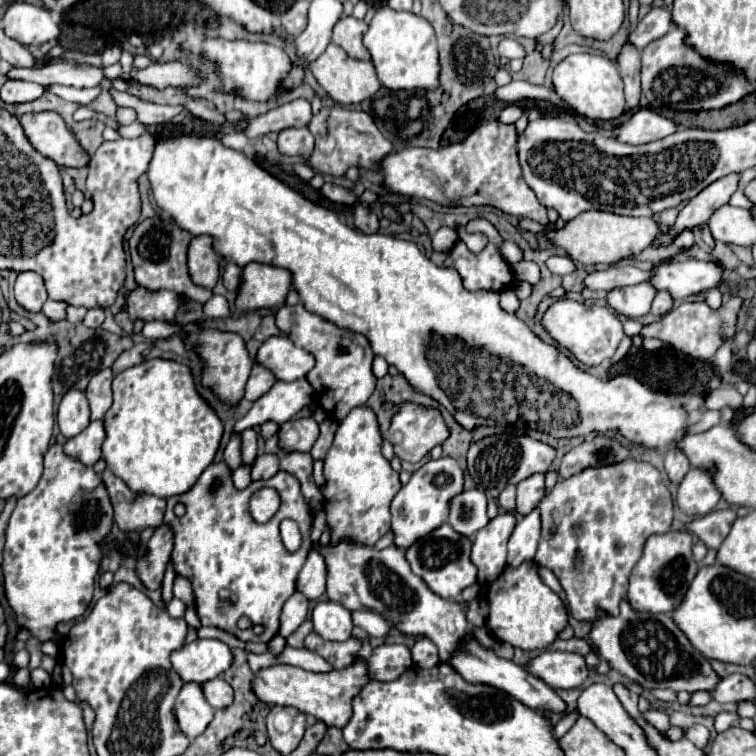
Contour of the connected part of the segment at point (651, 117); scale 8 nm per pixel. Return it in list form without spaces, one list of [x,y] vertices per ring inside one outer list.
[[[640,109],[632,115],[632,119],[618,127],[618,139],[630,145],[642,145],[650,141],[664,139],[678,131],[678,125],[650,109]]]

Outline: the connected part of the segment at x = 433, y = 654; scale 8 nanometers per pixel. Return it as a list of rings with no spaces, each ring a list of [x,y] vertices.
[[[426,637],[418,639],[416,645],[412,647],[412,659],[414,659],[414,663],[416,663],[418,667],[422,667],[422,669],[426,669],[426,667],[436,667],[436,665],[440,663],[436,645],[434,645],[430,639],[426,639]]]

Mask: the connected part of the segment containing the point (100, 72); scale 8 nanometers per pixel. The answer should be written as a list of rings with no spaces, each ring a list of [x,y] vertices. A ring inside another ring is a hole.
[[[48,65],[48,67],[32,67],[32,69],[12,69],[8,71],[10,79],[26,79],[40,85],[72,85],[72,87],[96,87],[102,83],[102,79],[114,81],[122,79],[124,71],[122,65],[110,65],[110,67],[94,67],[94,65]]]

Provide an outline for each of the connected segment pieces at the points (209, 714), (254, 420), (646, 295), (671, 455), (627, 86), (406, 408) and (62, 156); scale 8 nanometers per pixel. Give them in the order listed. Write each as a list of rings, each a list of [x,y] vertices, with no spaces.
[[[184,683],[176,699],[176,719],[188,739],[198,737],[214,719],[214,709],[208,705],[200,685]]]
[[[298,379],[292,383],[276,381],[274,387],[264,393],[264,397],[254,401],[248,415],[236,421],[234,431],[242,433],[246,427],[262,425],[264,421],[276,421],[282,425],[290,421],[300,409],[308,407],[312,403],[312,395],[314,389],[312,385],[308,385],[306,379]]]
[[[640,283],[632,287],[616,287],[608,293],[608,305],[620,315],[638,319],[650,313],[656,293],[658,289],[652,289],[650,283]]]
[[[670,447],[670,449],[666,451],[666,457],[664,457],[664,469],[666,469],[668,479],[670,479],[674,485],[678,485],[678,483],[684,479],[684,475],[690,471],[690,463],[688,463],[688,459],[684,457],[682,451],[678,451],[676,447]]]
[[[624,45],[620,57],[618,57],[618,69],[620,77],[624,81],[624,95],[626,105],[638,107],[640,101],[640,53],[632,45]]]
[[[410,403],[402,405],[400,413],[394,415],[392,425],[388,429],[388,441],[394,445],[396,457],[400,457],[402,461],[408,461],[408,463],[418,463],[432,447],[440,445],[446,437],[448,437],[448,429],[442,421],[440,411],[416,407],[416,405],[410,405]]]
[[[54,111],[26,113],[20,117],[32,147],[60,167],[86,167],[90,155],[80,147],[64,119]]]

